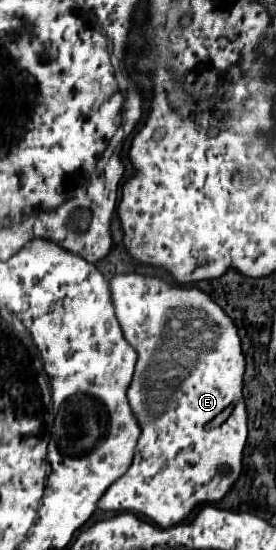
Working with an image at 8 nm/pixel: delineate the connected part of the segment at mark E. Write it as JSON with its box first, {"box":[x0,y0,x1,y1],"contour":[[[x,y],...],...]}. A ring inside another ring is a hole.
{"box":[98,273,248,529],"contour":[[[118,273],[110,279],[110,295],[112,295],[112,303],[114,303],[120,327],[124,331],[124,339],[138,353],[136,373],[134,373],[132,385],[128,389],[128,401],[130,401],[132,413],[134,413],[142,433],[140,433],[140,439],[136,445],[136,455],[134,455],[130,469],[118,481],[114,481],[114,485],[110,485],[110,489],[106,489],[106,493],[98,501],[98,509],[102,509],[102,511],[130,511],[136,515],[144,515],[144,517],[152,519],[156,525],[160,525],[162,529],[166,529],[166,527],[178,525],[180,521],[186,521],[196,507],[222,501],[232,491],[234,483],[242,475],[242,457],[244,457],[244,447],[246,447],[246,439],[248,439],[248,411],[246,411],[244,397],[242,397],[246,359],[244,359],[238,327],[226,315],[226,311],[220,305],[216,305],[216,301],[208,293],[204,293],[204,289],[200,289],[198,285],[176,285],[174,281],[168,281],[158,275],[146,275],[146,273]]]}

